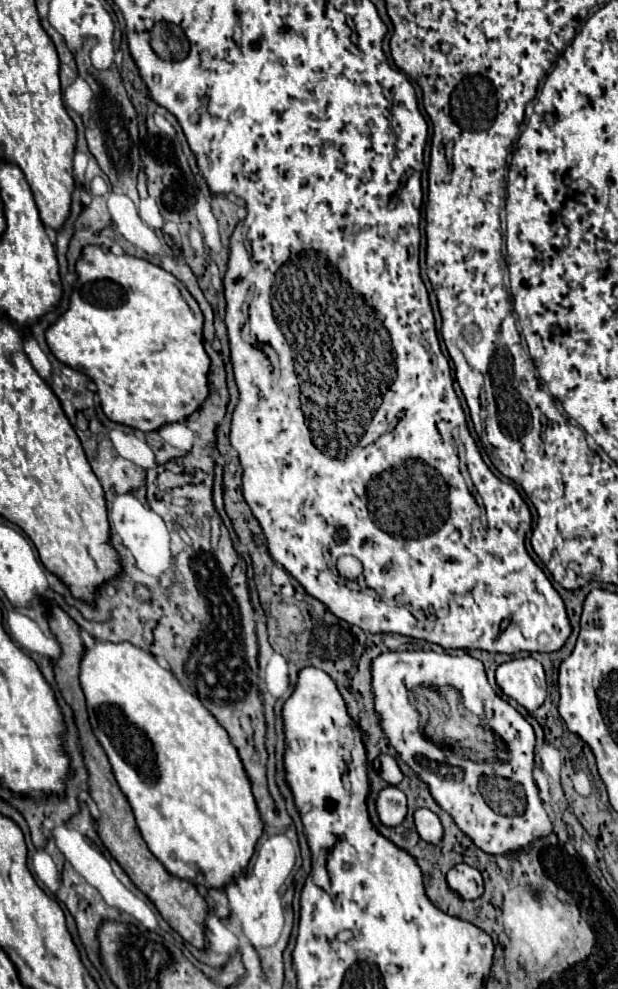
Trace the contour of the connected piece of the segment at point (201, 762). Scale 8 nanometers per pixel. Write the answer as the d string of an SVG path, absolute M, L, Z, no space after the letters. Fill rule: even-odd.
M96 641L94 649L86 649L82 659L80 683L94 733L110 759L120 789L132 805L152 855L170 875L190 881L204 891L208 887L222 891L232 879L244 875L254 847L264 833L264 821L260 819L252 783L228 731L216 723L216 717L194 695L182 689L170 671L162 669L148 651L132 643Z

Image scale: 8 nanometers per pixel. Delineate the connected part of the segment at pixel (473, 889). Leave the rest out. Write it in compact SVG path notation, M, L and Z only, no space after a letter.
M460 863L454 865L448 875L448 887L452 887L452 891L456 891L462 899L466 901L474 901L484 893L484 885L482 885L482 875L478 873L478 869Z

